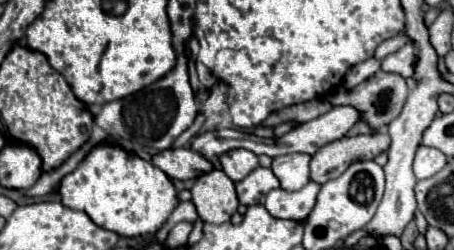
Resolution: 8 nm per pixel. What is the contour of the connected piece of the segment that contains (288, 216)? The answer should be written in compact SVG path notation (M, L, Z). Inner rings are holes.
M309 182L297 192L285 192L283 188L275 188L273 192L267 194L265 208L273 218L305 224L311 210L315 208L317 192L319 192L319 184L313 182Z

